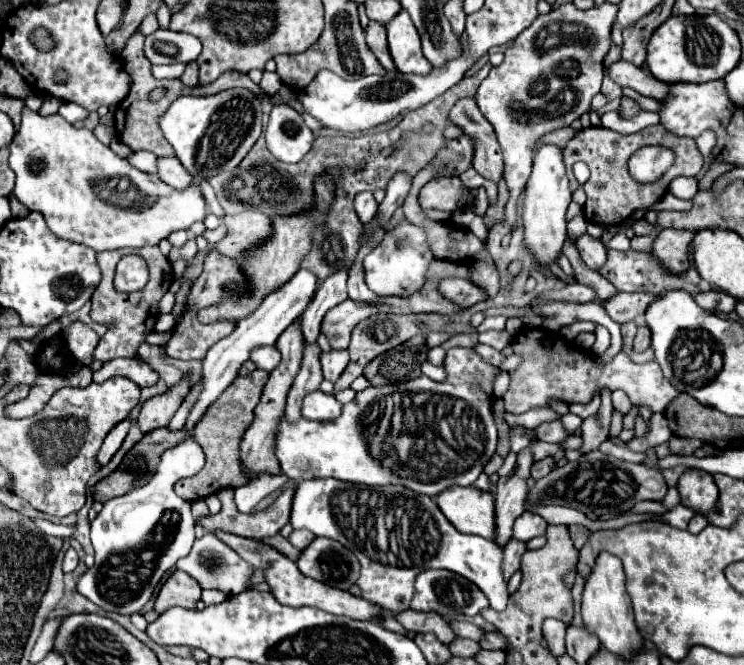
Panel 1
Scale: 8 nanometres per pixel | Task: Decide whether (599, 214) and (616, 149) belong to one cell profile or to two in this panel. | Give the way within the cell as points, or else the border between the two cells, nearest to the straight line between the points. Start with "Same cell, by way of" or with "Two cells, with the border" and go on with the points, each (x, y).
Same cell, by way of (616, 183)

